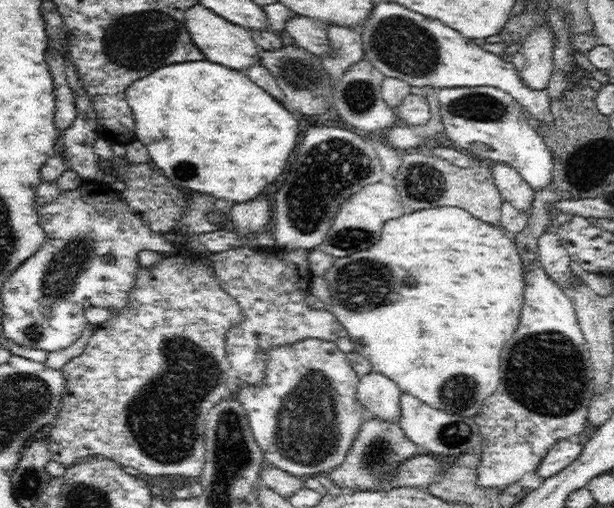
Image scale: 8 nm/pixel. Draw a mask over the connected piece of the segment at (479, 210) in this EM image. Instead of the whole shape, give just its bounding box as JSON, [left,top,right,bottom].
[394,148,503,225]

